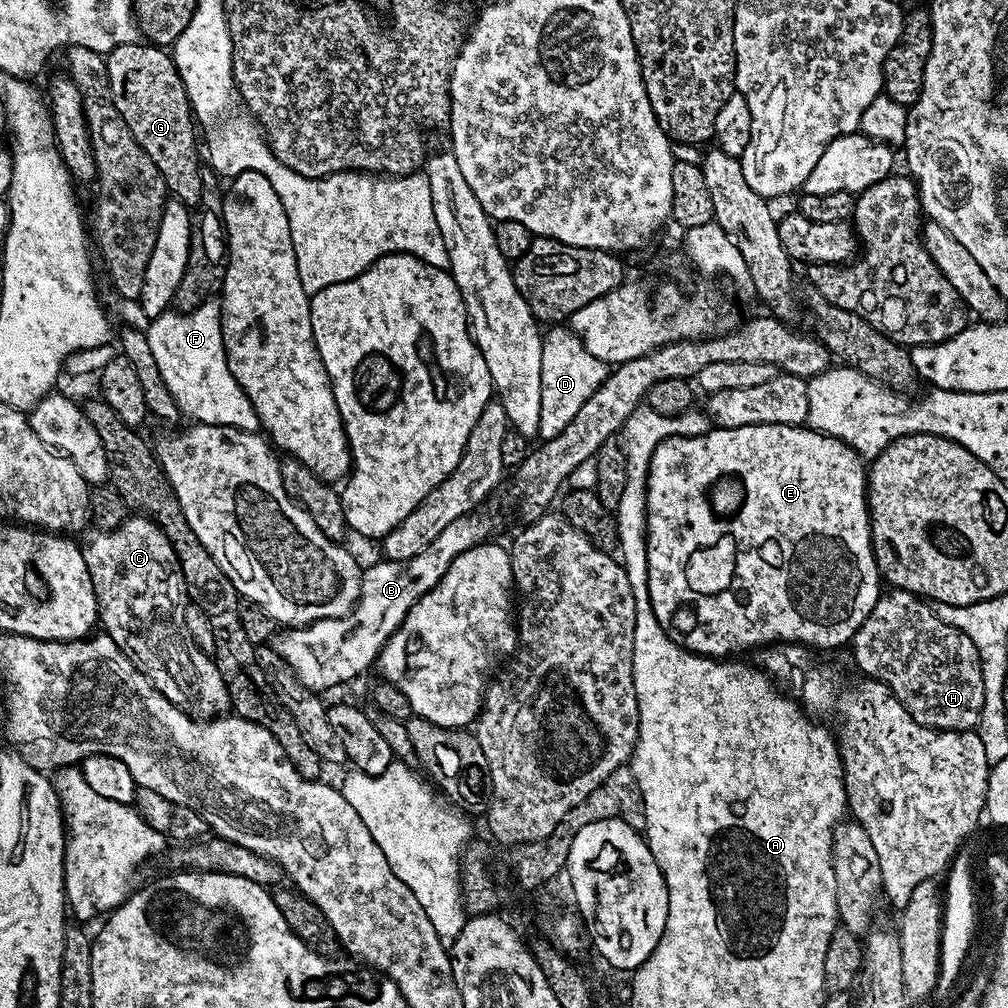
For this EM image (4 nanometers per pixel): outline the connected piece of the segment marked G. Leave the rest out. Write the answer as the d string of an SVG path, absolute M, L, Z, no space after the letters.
M151 42L123 44L107 53L106 59L112 104L126 126L130 126L130 134L134 134L138 146L158 166L158 174L162 174L171 199L182 202L189 210L195 209L204 198L200 177L202 156L196 153L198 128L175 60L163 47Z

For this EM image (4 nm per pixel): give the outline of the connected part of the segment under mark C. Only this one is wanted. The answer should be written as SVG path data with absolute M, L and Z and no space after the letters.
M132 514L116 528L99 533L89 544L83 545L86 566L90 570L90 582L94 582L96 610L103 631L134 662L134 666L163 694L175 708L181 708L187 716L198 720L211 720L227 713L228 688L226 677L216 668L216 661L192 641L188 624L184 621L186 593L182 570L174 554L174 546L162 534L155 520Z

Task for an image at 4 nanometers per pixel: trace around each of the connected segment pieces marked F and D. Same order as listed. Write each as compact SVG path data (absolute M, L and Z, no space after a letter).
M215 299L207 300L193 312L166 311L149 324L152 325L147 325L146 331L150 351L154 354L154 362L158 362L162 382L166 382L166 390L174 394L174 402L178 402L181 413L189 421L230 426L247 432L260 428L260 419L250 398L246 398L242 386L238 386L234 374L230 374L222 342L220 306Z
M552 326L552 328L543 333L544 341L542 342L542 414L538 417L538 436L541 441L554 438L582 410L582 402L598 390L598 386L608 377L610 371L609 365L603 364L590 350L586 350L584 343L575 332L564 326Z

